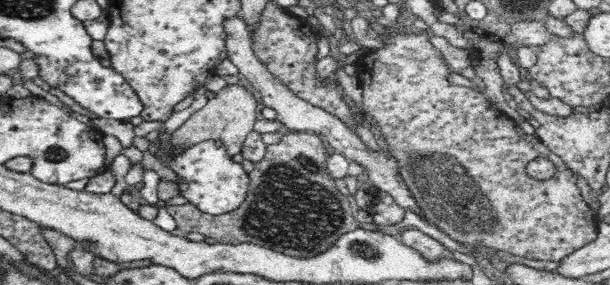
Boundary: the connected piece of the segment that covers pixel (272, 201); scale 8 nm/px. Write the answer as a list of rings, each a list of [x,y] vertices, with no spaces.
[[[281,131],[282,138],[277,144],[267,145],[266,154],[261,161],[254,163],[254,169],[248,173],[250,190],[245,201],[232,212],[211,216],[199,211],[193,204],[167,207],[176,221],[173,233],[183,237],[185,233],[195,231],[204,237],[213,237],[222,243],[253,243],[266,249],[276,250],[295,258],[311,258],[329,250],[341,235],[355,231],[356,218],[353,218],[349,197],[339,192],[335,178],[326,168],[327,153],[323,137],[313,132]]]

